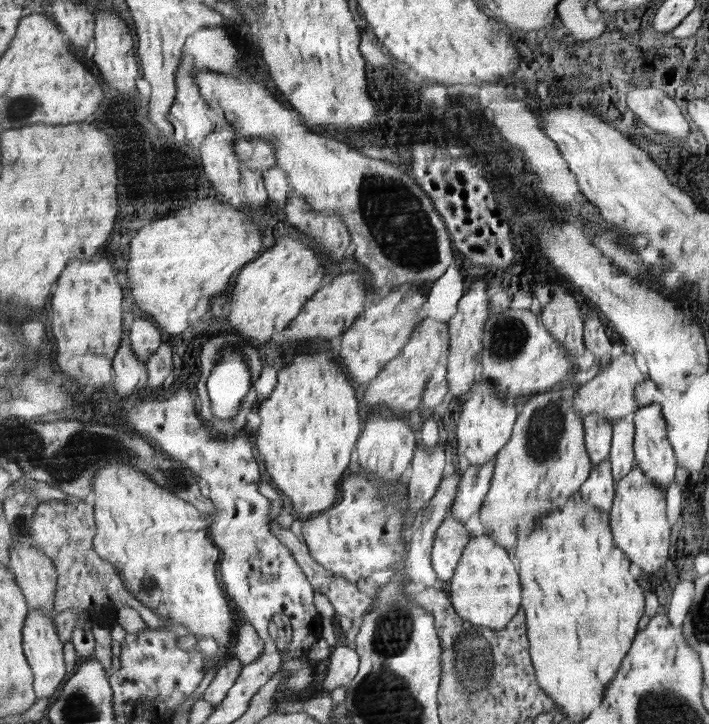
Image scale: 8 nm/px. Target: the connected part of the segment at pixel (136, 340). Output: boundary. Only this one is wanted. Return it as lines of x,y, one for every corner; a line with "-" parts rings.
135,314
133,326
130,326
130,339
133,350
138,354
139,360
147,364
148,360
163,344
165,336
159,325
147,314

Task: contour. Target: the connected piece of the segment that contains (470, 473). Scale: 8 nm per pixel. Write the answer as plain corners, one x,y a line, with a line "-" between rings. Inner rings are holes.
496,462
470,465
463,473
457,498
453,503
451,515
461,522
467,522
483,506
491,490

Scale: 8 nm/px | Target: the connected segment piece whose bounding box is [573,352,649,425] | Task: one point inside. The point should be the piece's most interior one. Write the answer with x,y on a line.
612,392

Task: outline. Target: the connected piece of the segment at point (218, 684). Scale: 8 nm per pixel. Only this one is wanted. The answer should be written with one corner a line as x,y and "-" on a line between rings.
235,656
220,668
208,688
203,692
204,700
216,707
223,702
243,671
243,664

